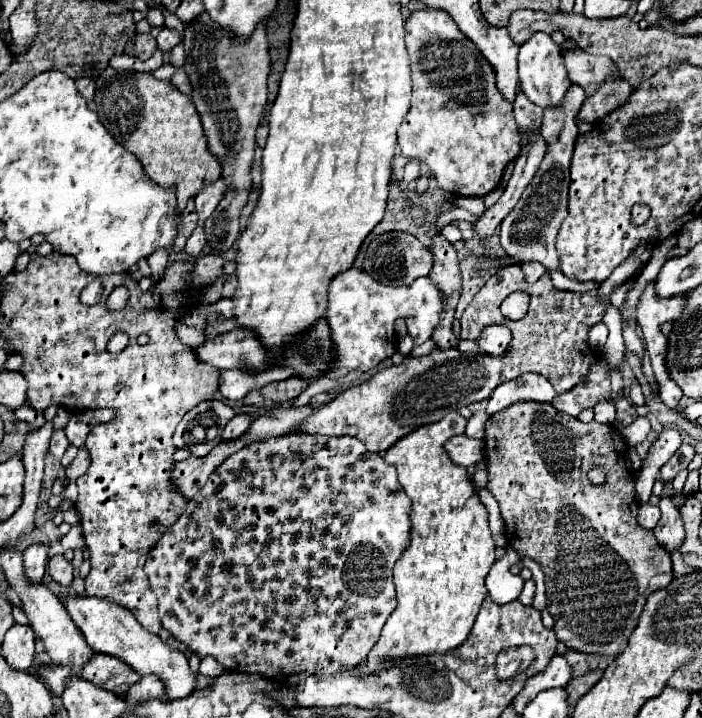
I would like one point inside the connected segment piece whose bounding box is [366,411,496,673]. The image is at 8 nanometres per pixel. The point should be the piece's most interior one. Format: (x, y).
(439, 578)

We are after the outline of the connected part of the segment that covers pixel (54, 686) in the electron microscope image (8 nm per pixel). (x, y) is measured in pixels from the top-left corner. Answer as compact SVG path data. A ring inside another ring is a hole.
M36 659L30 665L28 673L32 673L34 677L38 677L40 681L44 681L56 697L60 697L60 691L64 689L64 679L68 679L72 675L64 667L54 667L54 665L48 665L48 663L38 663Z

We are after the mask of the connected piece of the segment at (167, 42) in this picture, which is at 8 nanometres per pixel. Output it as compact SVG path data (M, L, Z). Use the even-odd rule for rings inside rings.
M164 27L164 29L158 33L156 41L158 41L158 49L160 49L160 51L170 51L172 47L176 47L176 45L180 43L180 33L178 33L176 29Z

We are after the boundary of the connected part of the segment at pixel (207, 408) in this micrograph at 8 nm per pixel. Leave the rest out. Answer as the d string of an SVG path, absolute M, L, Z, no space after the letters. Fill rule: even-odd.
M202 401L190 409L174 433L176 447L190 449L192 455L206 455L216 443L220 443L220 431L232 419L234 409L224 401Z

